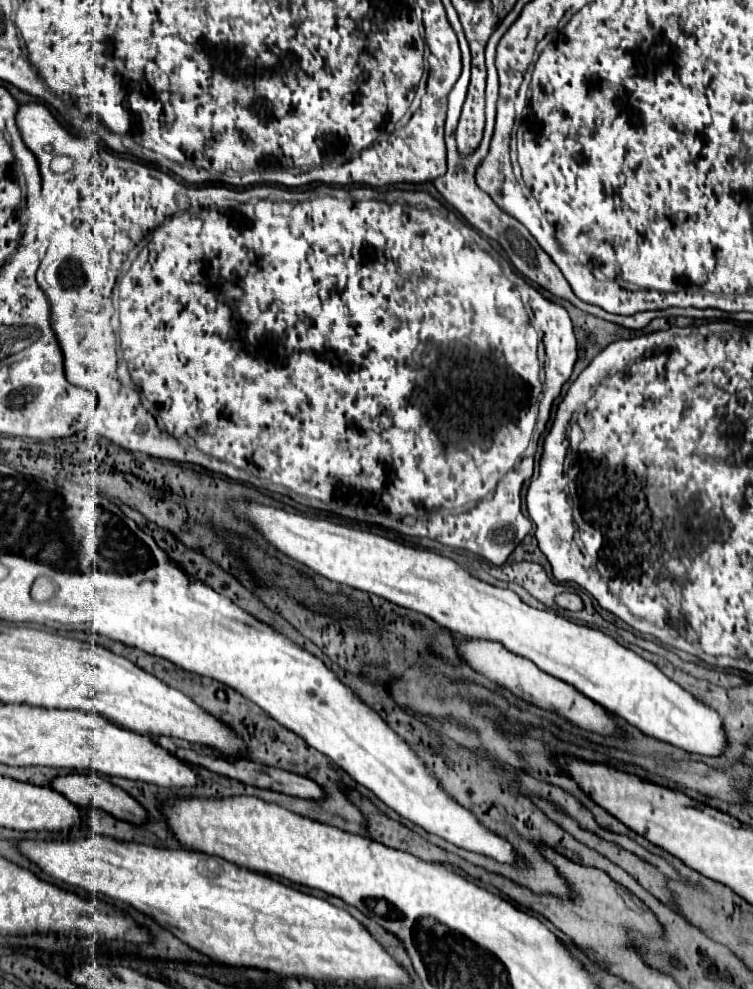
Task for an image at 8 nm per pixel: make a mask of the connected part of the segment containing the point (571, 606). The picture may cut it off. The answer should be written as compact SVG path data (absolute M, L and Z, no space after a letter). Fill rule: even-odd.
M563 593L563 595L559 595L555 601L557 601L559 607L563 607L563 609L567 609L567 611L581 611L581 609L583 609L581 597L579 597L579 595L573 595L573 593Z

